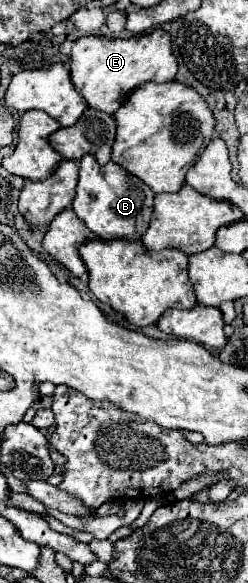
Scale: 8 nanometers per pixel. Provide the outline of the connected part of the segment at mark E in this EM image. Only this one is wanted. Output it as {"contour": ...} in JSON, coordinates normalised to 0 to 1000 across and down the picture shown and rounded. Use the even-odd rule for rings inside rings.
{"contour":[[[661,51],[532,62],[508,69],[444,69],[427,62],[331,62],[298,72],[282,93],[282,134],[298,151],[339,165],[363,185],[460,196],[540,151],[589,141],[685,141],[718,123],[694,93],[685,62]]]}

